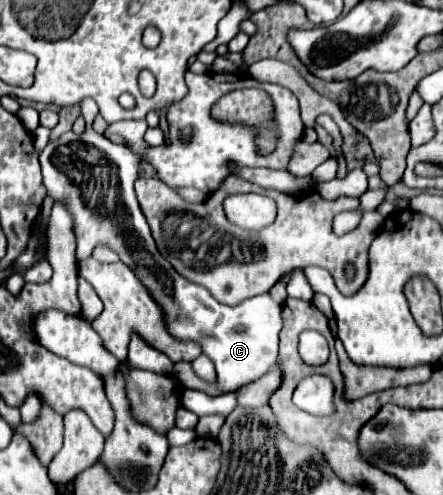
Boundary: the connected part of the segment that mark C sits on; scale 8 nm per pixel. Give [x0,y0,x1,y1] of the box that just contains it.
[40,124,283,396]

